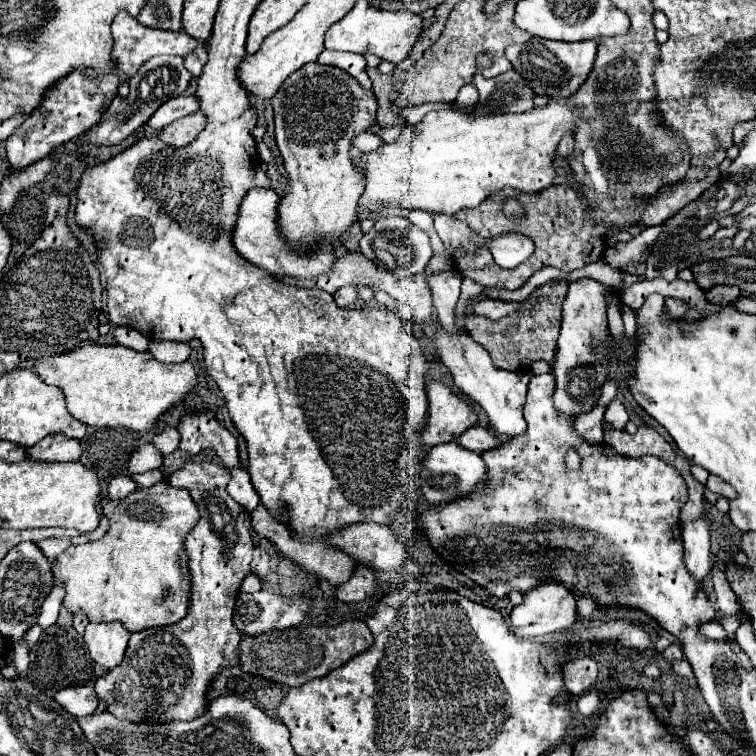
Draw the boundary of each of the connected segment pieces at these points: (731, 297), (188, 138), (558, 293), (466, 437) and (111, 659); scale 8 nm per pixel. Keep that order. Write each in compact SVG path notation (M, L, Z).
M714 286L704 294L712 304L726 306L726 304L732 304L740 296L740 290L736 286Z
M192 112L172 124L168 124L164 130L160 130L158 138L166 144L166 146L172 146L172 148L184 148L188 146L196 136L198 132L202 132L206 120L204 120L204 114L202 112Z
M566 280L546 282L538 286L526 300L522 310L516 310L514 314L502 318L502 320L486 320L484 316L468 314L466 316L466 330L468 334L482 344L488 354L492 356L492 362L502 370L514 370L514 372L530 372L530 364L536 360L552 362L556 354L556 342L560 334L560 306L564 302L564 296L568 292Z
M472 426L468 432L464 432L460 438L458 438L458 444L462 448L468 448L468 450L474 450L478 454L482 454L484 450L492 450L500 444L498 436L482 426Z
M120 622L88 624L84 632L84 644L90 652L90 658L104 670L112 670L116 664L120 664L128 646L128 638L130 632Z

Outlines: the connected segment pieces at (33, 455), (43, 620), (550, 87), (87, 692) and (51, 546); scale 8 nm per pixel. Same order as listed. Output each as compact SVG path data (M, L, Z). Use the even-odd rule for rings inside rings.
M54 434L46 436L26 452L30 460L36 462L76 462L82 454L82 446L78 440L68 440L66 436Z
M56 584L52 588L52 592L48 594L48 600L44 600L40 616L38 616L38 626L42 630L46 630L46 628L50 628L50 626L56 624L56 618L58 618L60 606L62 606L62 598L64 598L64 586Z
M530 38L524 44L506 48L506 56L512 62L512 68L516 68L532 84L532 90L536 94L546 94L554 102L564 102L588 78L588 72L592 70L596 58L596 42L554 42L544 38Z
M70 686L68 690L56 692L54 700L72 716L88 716L98 706L98 696L90 686Z
M48 538L48 540L40 540L36 542L36 546L40 548L40 552L50 560L54 562L58 558L60 552L64 552L68 546L72 544L80 544L78 538Z

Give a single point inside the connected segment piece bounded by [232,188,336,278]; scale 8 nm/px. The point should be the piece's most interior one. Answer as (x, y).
(254, 237)

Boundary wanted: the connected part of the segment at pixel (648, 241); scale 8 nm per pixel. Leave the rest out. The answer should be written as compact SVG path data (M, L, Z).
M652 226L652 228L642 230L630 242L618 242L618 244L606 248L606 252L604 252L606 264L616 270L622 270L622 268L626 268L628 262L640 260L646 254L648 246L652 246L652 242L658 238L660 232L662 232L662 226Z

